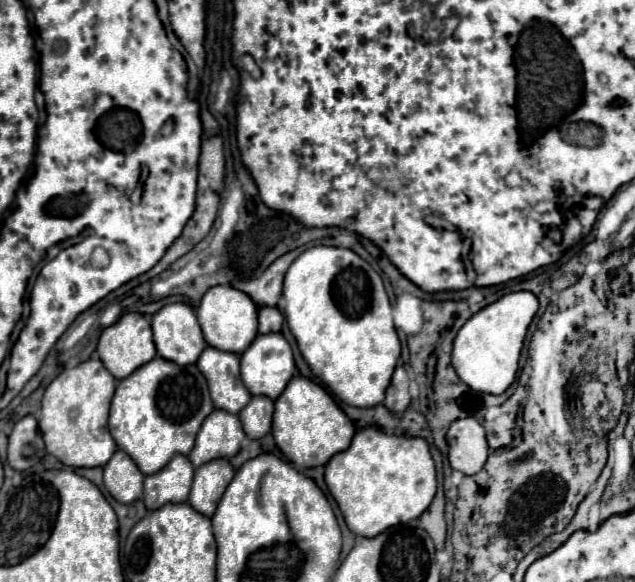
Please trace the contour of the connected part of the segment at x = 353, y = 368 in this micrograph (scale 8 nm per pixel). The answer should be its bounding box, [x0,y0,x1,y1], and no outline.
[283,246,401,408]

